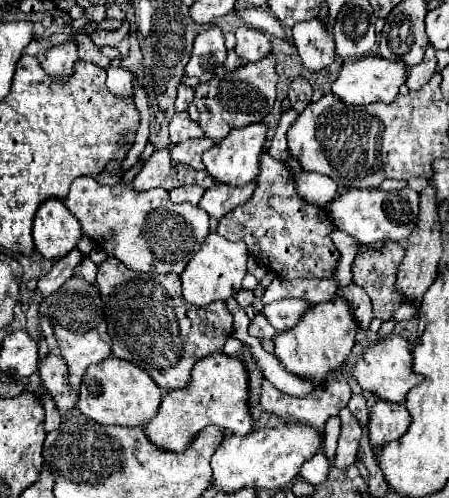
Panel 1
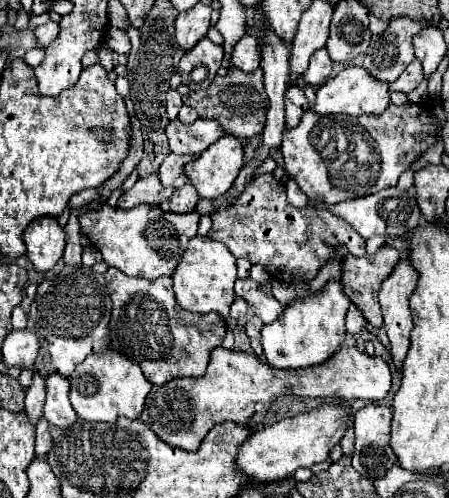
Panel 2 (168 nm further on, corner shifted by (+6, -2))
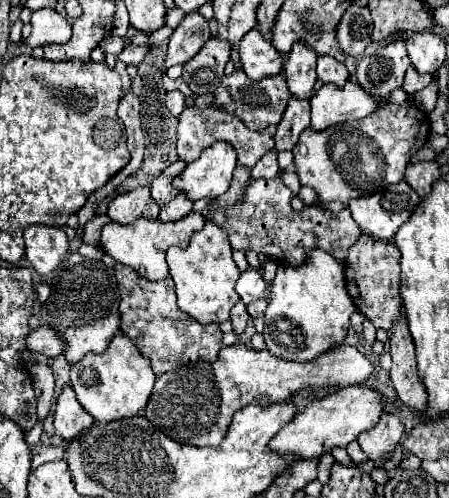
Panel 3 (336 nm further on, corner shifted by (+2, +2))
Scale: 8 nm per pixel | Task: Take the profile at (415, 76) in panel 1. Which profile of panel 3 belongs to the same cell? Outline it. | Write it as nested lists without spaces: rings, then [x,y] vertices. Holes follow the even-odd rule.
[[[409,67],[407,69],[407,73],[405,73],[405,81],[403,81],[403,89],[407,91],[407,93],[417,93],[419,89],[423,89],[423,87],[427,87],[429,83],[433,81],[433,77],[427,73],[427,75],[421,75],[421,73],[417,73],[413,67]]]

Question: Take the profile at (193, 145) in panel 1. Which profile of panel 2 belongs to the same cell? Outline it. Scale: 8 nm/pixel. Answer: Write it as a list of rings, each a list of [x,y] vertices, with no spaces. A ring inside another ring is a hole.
[[[169,153],[169,155],[165,157],[165,161],[161,163],[161,169],[159,169],[161,185],[163,185],[163,187],[181,187],[181,185],[185,185],[189,179],[185,177],[183,167],[185,167],[191,159],[193,159],[193,157],[189,157],[189,155]]]

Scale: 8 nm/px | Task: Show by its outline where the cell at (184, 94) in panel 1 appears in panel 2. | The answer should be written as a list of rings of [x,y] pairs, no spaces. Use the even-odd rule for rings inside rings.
[[[169,89],[167,91],[167,117],[169,119],[175,119],[177,117],[177,113],[179,113],[179,109],[181,109],[181,95],[177,93],[177,91],[173,91],[173,89]]]

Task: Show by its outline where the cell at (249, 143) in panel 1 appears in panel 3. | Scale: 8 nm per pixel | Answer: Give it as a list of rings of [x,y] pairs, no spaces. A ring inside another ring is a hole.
[[[217,141],[207,147],[197,161],[189,163],[179,175],[181,181],[175,177],[173,185],[191,201],[217,199],[229,189],[235,165],[237,155],[233,147],[229,143]]]

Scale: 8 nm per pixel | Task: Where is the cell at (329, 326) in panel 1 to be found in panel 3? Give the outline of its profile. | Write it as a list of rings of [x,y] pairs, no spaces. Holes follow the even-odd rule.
[[[313,249],[313,253],[307,253],[305,265],[279,265],[269,295],[263,337],[273,355],[303,363],[343,343],[355,305],[345,287],[345,265],[331,253]]]

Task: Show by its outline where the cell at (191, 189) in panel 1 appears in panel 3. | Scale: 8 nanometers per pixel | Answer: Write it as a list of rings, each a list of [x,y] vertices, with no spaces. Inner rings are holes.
[[[179,193],[171,203],[161,207],[159,221],[163,221],[163,223],[167,223],[167,221],[179,221],[179,219],[183,219],[191,211],[191,207],[193,207],[193,203],[183,193]]]

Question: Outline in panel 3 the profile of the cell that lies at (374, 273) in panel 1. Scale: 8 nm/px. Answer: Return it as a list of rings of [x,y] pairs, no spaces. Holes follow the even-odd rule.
[[[361,235],[359,241],[349,249],[345,259],[347,289],[355,307],[375,325],[375,329],[389,331],[401,317],[401,295],[399,295],[399,249],[393,241],[381,241],[369,235]]]

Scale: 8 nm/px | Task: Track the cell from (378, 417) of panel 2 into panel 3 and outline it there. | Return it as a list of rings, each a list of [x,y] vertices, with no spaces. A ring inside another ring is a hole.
[[[383,413],[373,429],[359,435],[357,443],[367,453],[369,459],[379,461],[381,455],[391,453],[399,445],[401,435],[403,435],[403,423],[395,415]]]

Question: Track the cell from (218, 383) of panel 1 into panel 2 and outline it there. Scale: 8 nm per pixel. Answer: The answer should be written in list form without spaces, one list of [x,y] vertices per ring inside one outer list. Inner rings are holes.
[[[341,347],[329,361],[305,369],[275,369],[259,357],[243,351],[213,349],[207,373],[203,377],[179,377],[167,385],[153,387],[145,401],[141,419],[153,433],[171,447],[195,451],[215,423],[233,421],[255,429],[269,403],[277,395],[295,393],[301,397],[343,397],[363,401],[383,401],[391,389],[391,365],[383,357],[371,357],[357,347]]]

